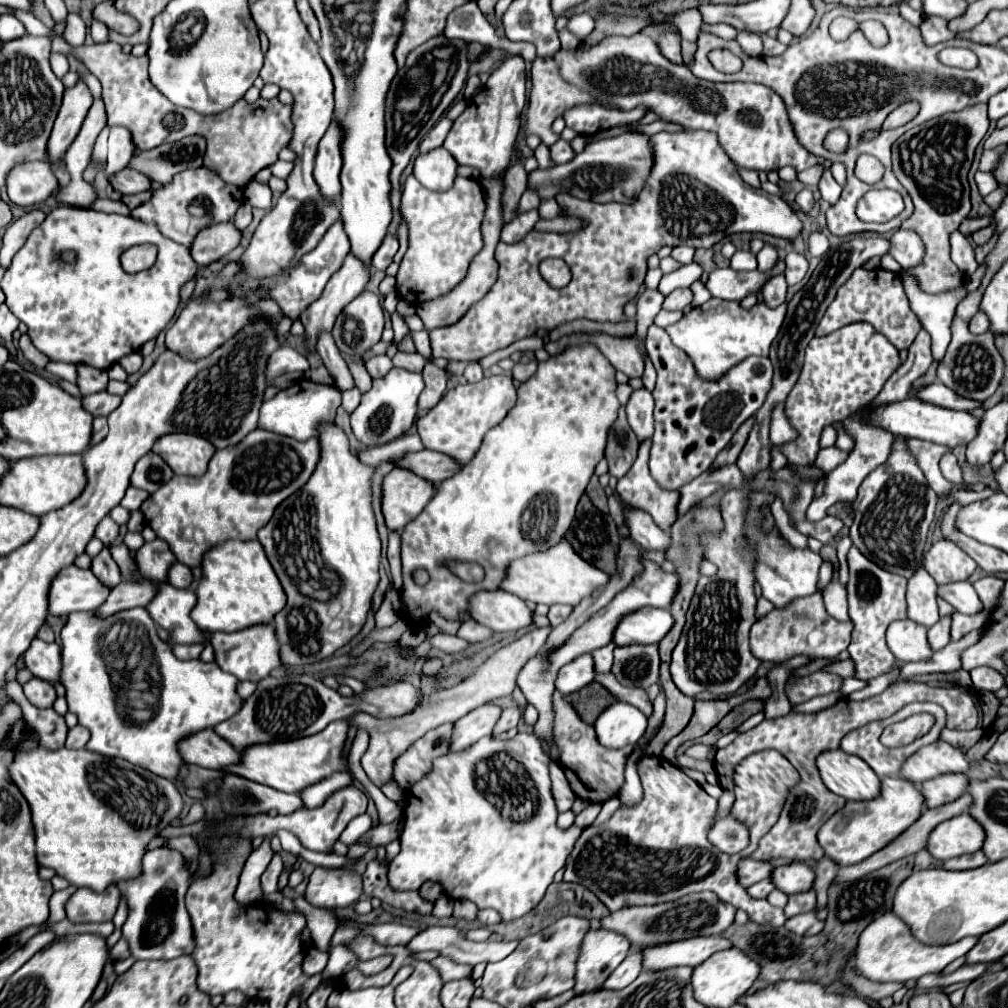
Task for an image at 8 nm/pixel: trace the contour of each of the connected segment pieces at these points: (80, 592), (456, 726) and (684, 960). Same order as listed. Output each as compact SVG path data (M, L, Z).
M65 567L57 579L53 579L49 595L51 615L69 615L75 611L91 611L101 607L111 593L111 587L103 585L91 569Z
M481 705L471 713L463 715L453 723L453 737L449 745L449 753L459 753L477 743L481 737L491 735L493 723L497 723L501 715L501 707L497 705Z
M725 937L709 939L685 939L681 943L669 943L665 947L647 947L643 953L643 969L665 969L665 967L697 967L707 961L713 953L725 951L733 943Z

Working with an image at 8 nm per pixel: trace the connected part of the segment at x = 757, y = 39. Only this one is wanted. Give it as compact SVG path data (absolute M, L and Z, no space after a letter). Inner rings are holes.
M739 31L737 33L737 43L745 53L761 53L763 51L763 39L759 33L751 31Z

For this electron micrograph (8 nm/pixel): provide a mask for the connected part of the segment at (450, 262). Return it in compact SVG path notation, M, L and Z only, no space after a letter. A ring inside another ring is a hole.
M413 175L407 177L399 211L401 211L403 219L407 221L409 247L403 255L399 271L397 271L397 291L407 303L421 305L425 301L447 295L465 279L473 257L483 249L481 225L483 225L485 209L487 207L485 207L483 187L479 181L475 181L471 177L457 177L457 183L449 191L443 191L443 193L435 193L435 191L421 187L421 183L417 183L417 179L413 179Z

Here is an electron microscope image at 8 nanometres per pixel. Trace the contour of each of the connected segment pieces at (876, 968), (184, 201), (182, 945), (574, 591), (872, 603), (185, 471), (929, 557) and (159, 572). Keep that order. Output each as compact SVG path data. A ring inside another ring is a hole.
M893 913L877 917L869 927L863 929L859 935L859 947L857 947L857 957L855 957L855 967L857 971L871 979L871 981L899 981L905 983L909 979L919 979L927 973L931 973L931 963L933 957L963 957L965 953L971 951L971 947L979 939L961 939L951 945L941 945L941 947L929 947L919 943L909 927L897 919Z
M199 167L193 171L183 171L181 175L175 175L173 183L155 191L153 199L149 199L141 207L133 209L131 215L141 221L149 221L149 219L155 221L159 231L167 239L171 239L179 245L191 247L197 233L203 227L209 227L213 223L213 219L215 219L215 223L223 223L223 221L231 221L235 217L235 211L243 203L243 199L241 199L243 195L235 195L233 191L235 189L225 185L215 173L207 171L205 167Z
M157 845L143 859L145 877L121 883L121 893L127 899L129 917L121 927L123 939L129 943L135 959L173 959L193 951L193 933L189 913L185 909L185 893L189 889L189 867L185 857L171 847Z
M561 541L549 547L547 551L539 551L539 555L527 555L515 559L509 565L507 573L509 575L505 579L505 585L501 585L503 591L515 593L527 603L545 603L545 605L563 603L571 607L577 607L585 597L589 597L595 589L603 587L611 579L605 571L593 567L583 557L579 557L577 551L567 541Z
M851 547L849 555L849 617L853 621L853 639L849 645L849 655L857 667L857 679L873 679L883 673L891 673L897 665L895 655L889 651L885 633L887 627L897 619L907 619L907 579L889 573L869 561L857 547Z
M169 433L157 441L153 451L169 463L175 475L199 477L207 471L207 465L217 449L199 435Z
M943 539L933 543L925 553L923 567L935 579L937 585L963 581L977 569L977 563L953 541Z
M155 539L151 543L145 543L135 553L135 561L145 579L167 581L167 573L169 573L171 565L175 563L175 555L171 553L169 545L165 545L165 541Z

